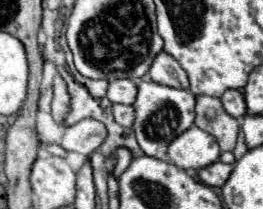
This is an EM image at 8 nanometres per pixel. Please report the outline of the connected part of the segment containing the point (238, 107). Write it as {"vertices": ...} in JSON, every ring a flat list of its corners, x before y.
{"vertices":[[226,90,222,94,222,106,224,110,234,116,234,118,242,118,246,114,246,106,244,106,244,96,238,90]]}

